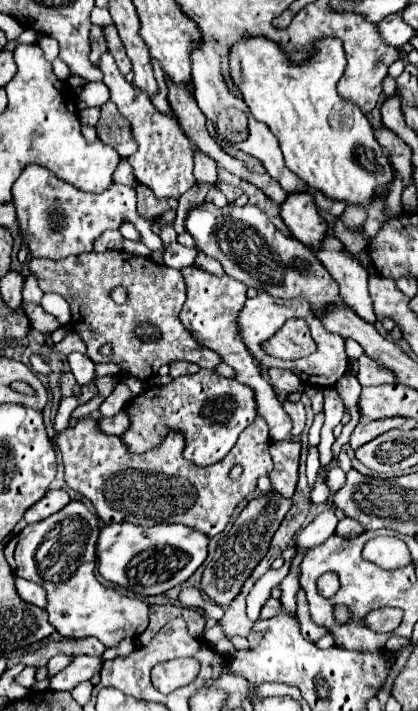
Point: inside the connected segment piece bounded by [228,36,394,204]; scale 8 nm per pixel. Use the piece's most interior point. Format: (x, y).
(328, 142)

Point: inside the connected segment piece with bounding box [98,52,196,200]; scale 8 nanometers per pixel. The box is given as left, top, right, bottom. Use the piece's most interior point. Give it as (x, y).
(163, 162)

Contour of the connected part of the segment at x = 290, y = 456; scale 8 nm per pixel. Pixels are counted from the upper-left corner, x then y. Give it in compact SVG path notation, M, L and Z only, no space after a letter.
M284 440L270 444L270 456L274 460L274 470L270 472L272 488L282 496L292 498L296 480L298 480L298 458L300 458L300 442Z

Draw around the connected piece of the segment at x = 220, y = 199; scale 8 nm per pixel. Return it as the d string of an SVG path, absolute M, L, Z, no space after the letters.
M218 188L210 189L205 201L214 204L218 208L223 208L226 204L228 204L225 195Z

